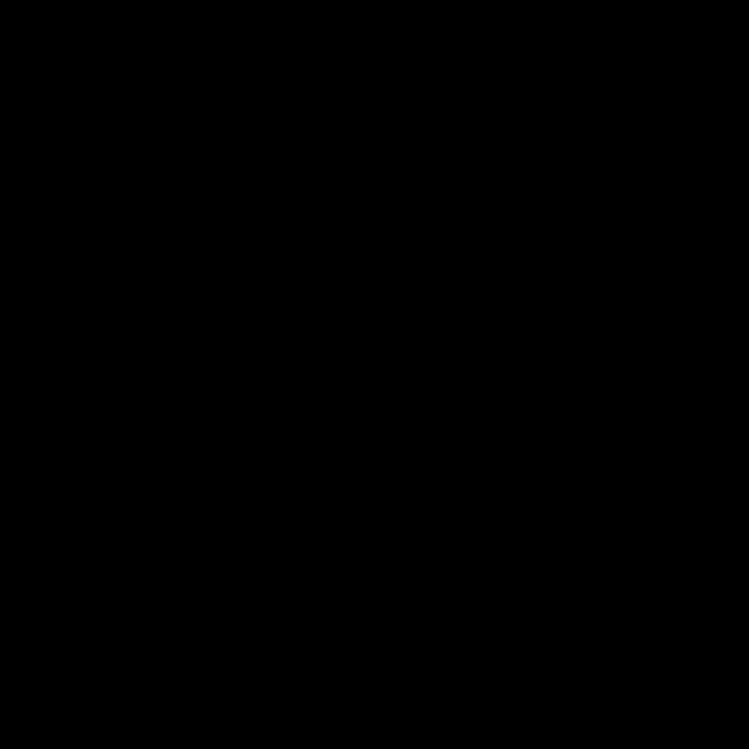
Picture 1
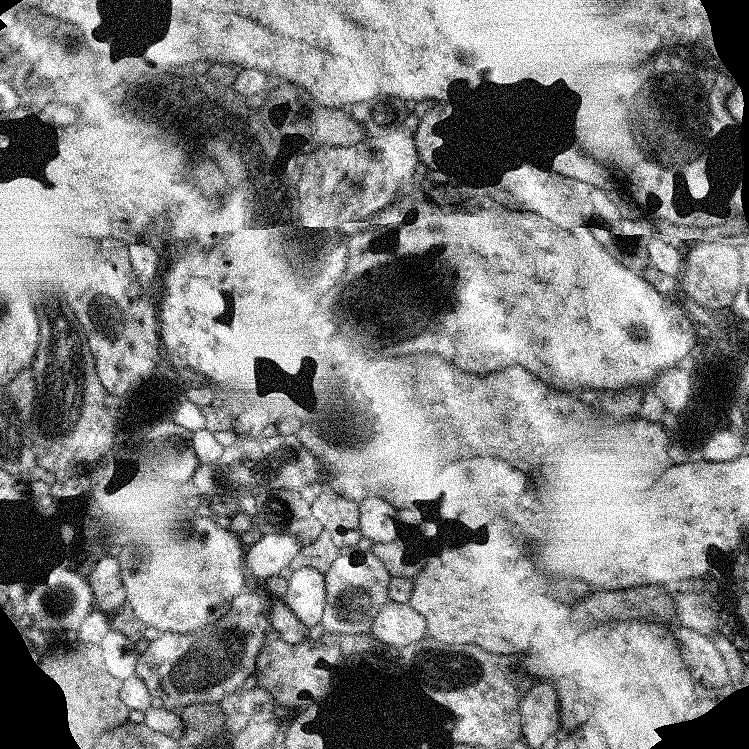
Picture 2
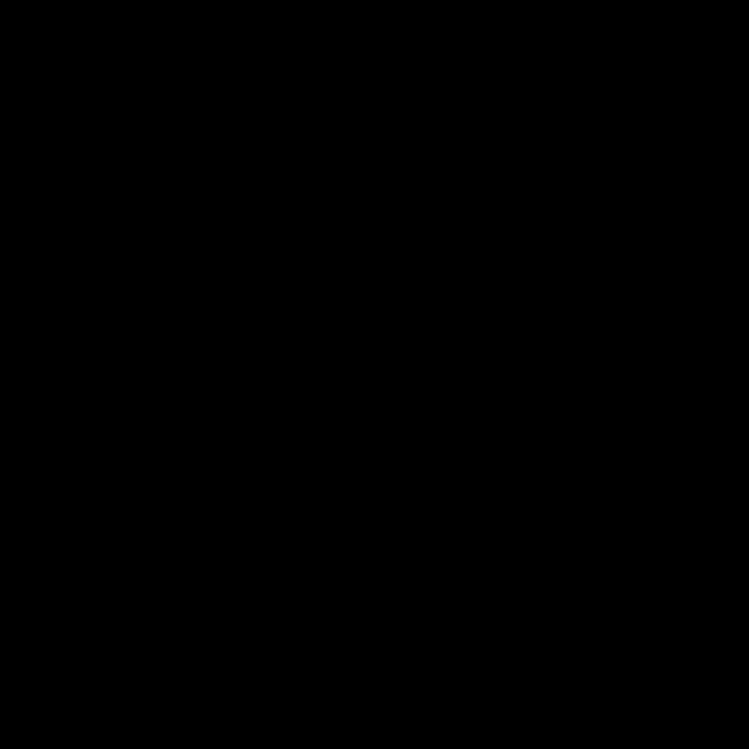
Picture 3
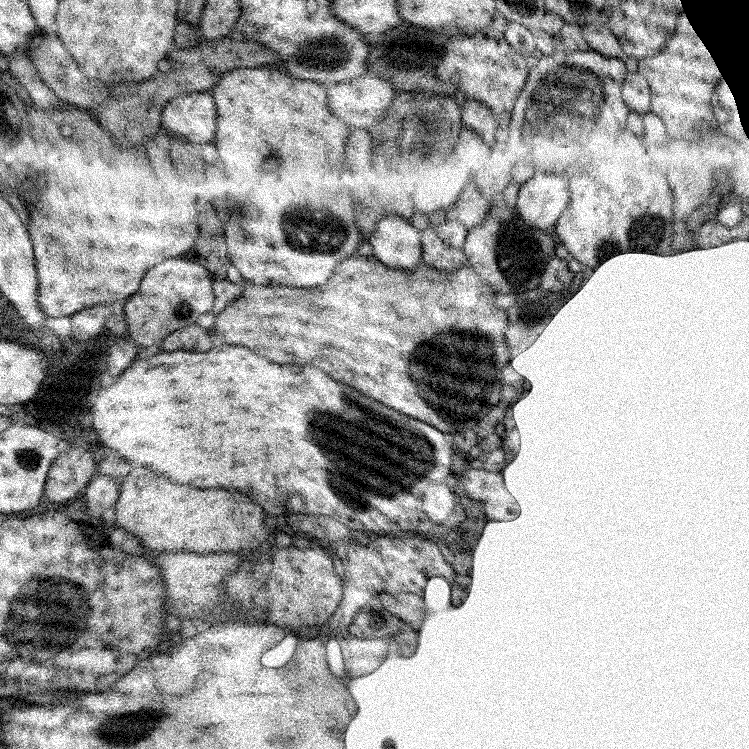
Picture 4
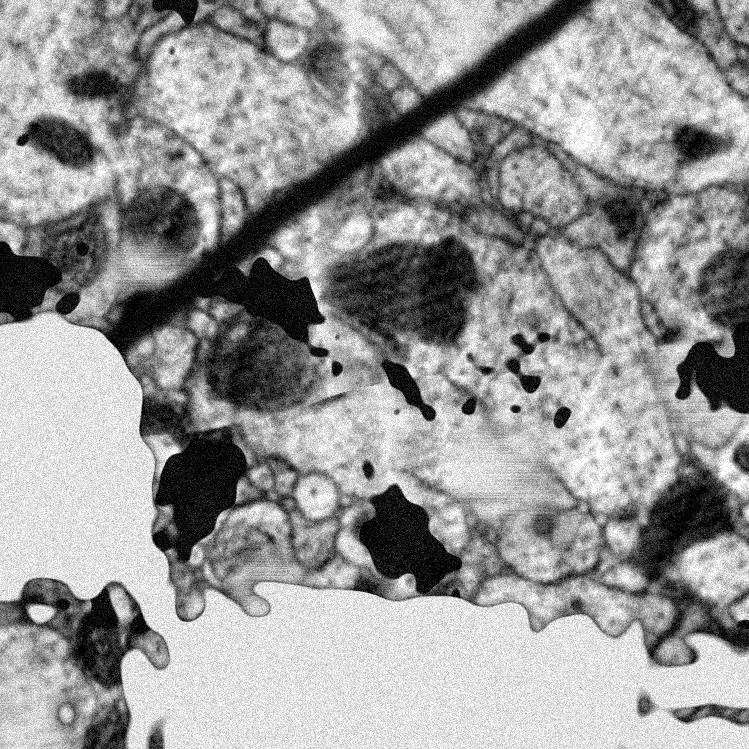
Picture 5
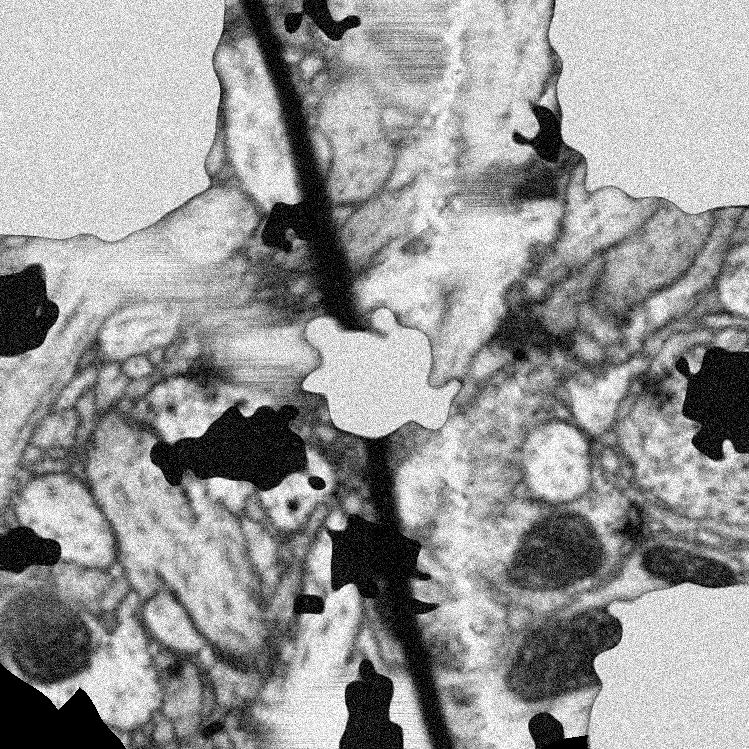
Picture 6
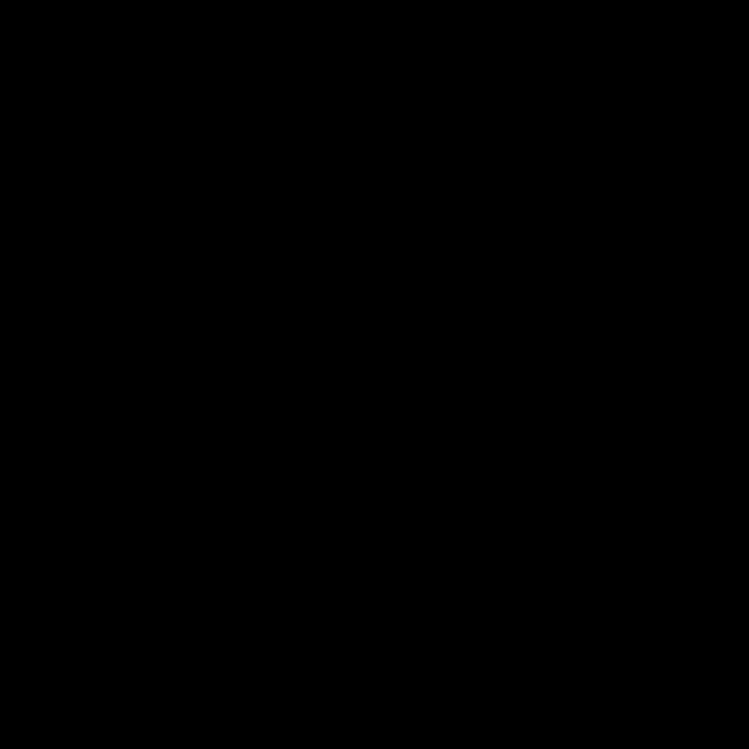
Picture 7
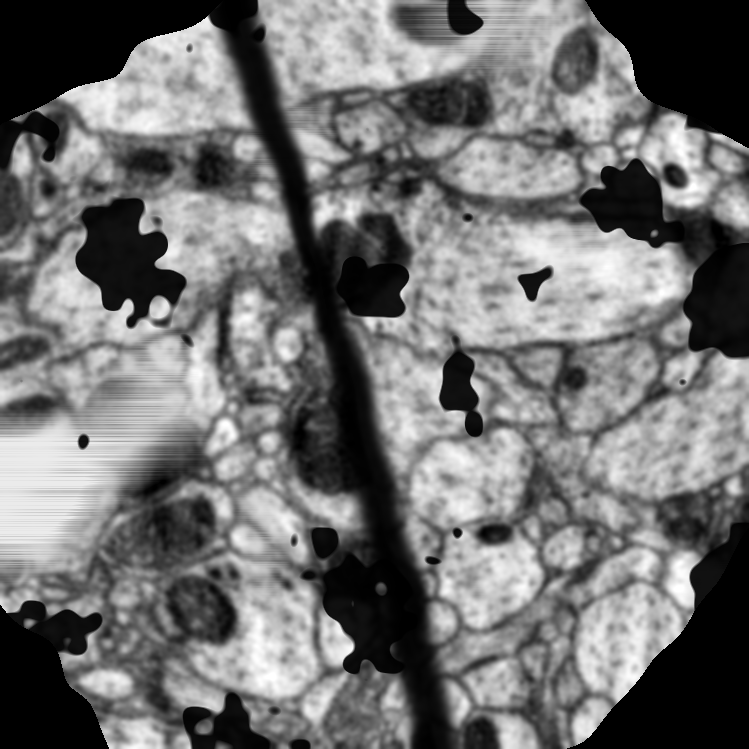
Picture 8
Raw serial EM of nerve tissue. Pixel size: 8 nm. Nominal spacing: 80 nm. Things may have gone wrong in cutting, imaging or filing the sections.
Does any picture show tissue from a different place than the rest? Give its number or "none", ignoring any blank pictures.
6

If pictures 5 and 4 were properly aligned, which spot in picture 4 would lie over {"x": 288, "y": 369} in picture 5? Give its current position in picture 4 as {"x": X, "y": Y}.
{"x": 442, "y": 377}

